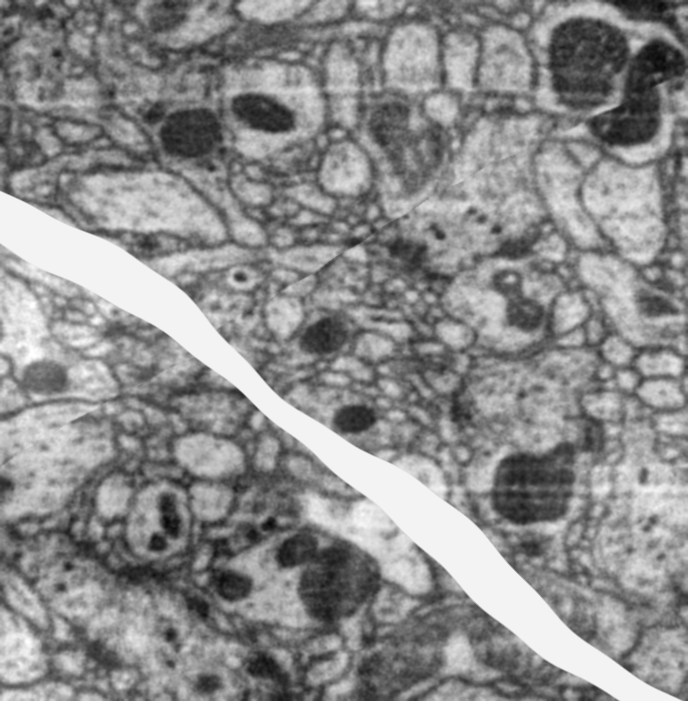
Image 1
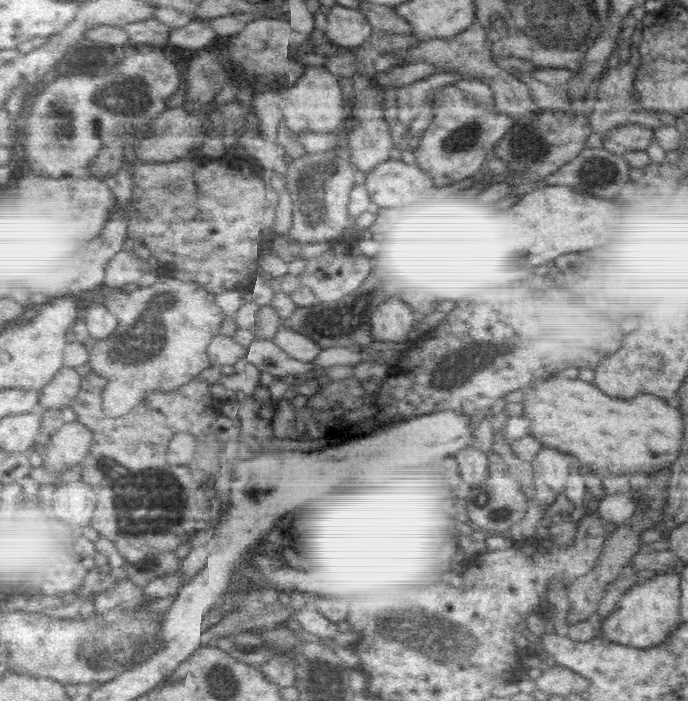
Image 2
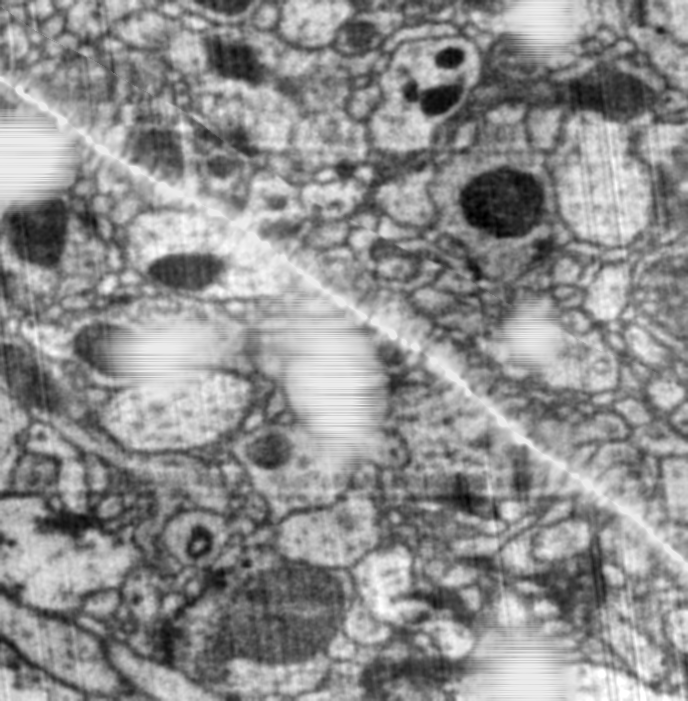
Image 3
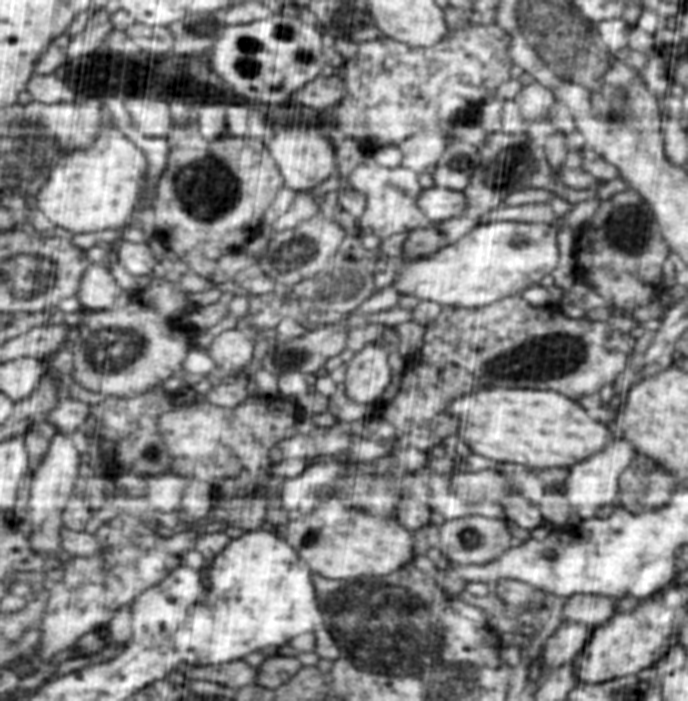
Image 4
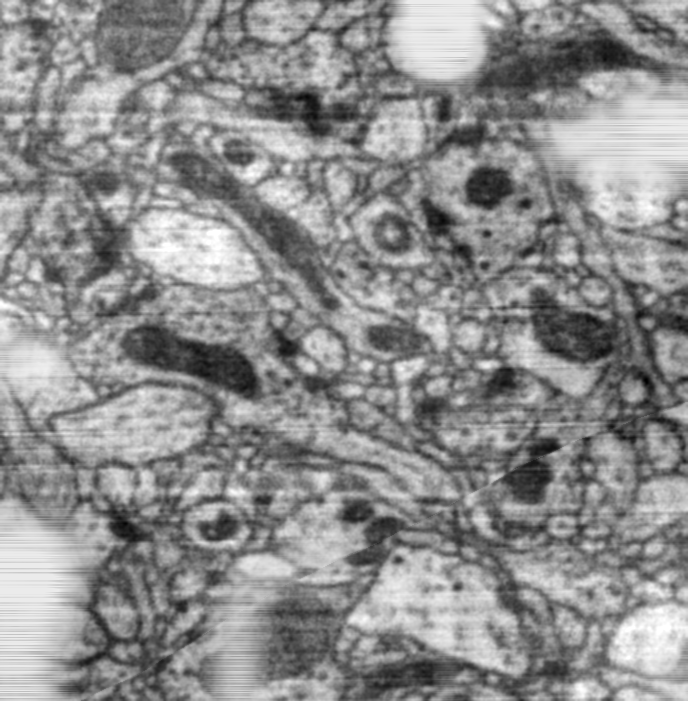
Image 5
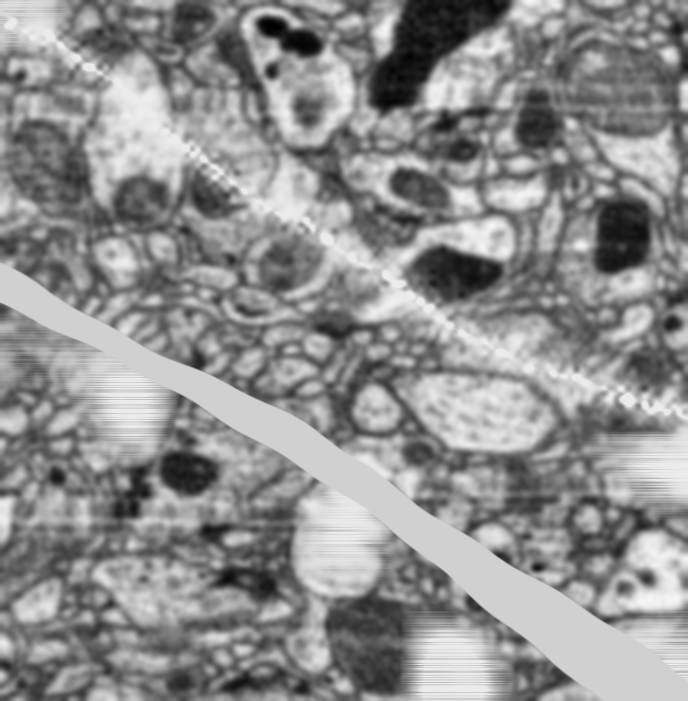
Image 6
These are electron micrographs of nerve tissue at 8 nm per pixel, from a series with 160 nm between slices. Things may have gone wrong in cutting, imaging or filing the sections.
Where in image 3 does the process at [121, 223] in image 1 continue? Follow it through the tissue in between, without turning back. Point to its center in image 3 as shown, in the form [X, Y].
[181, 254]

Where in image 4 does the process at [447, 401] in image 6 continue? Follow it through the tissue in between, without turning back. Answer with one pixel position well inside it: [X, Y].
[542, 430]

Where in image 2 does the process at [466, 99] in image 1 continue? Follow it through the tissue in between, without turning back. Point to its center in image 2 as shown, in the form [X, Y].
[271, 107]

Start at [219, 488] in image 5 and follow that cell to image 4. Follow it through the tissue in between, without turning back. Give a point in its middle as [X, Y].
[517, 508]

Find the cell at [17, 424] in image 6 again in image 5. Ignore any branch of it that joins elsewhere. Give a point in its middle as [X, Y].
[677, 354]

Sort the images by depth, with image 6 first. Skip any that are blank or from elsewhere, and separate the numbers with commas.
6, 3, 4, 5, 2, 1

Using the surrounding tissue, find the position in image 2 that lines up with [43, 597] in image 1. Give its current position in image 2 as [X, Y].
[617, 557]

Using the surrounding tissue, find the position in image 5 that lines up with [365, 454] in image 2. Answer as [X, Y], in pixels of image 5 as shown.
[336, 463]

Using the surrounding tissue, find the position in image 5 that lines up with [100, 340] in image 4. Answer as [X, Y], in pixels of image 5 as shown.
[599, 334]

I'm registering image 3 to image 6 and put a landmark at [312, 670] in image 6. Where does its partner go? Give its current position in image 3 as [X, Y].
[362, 646]

